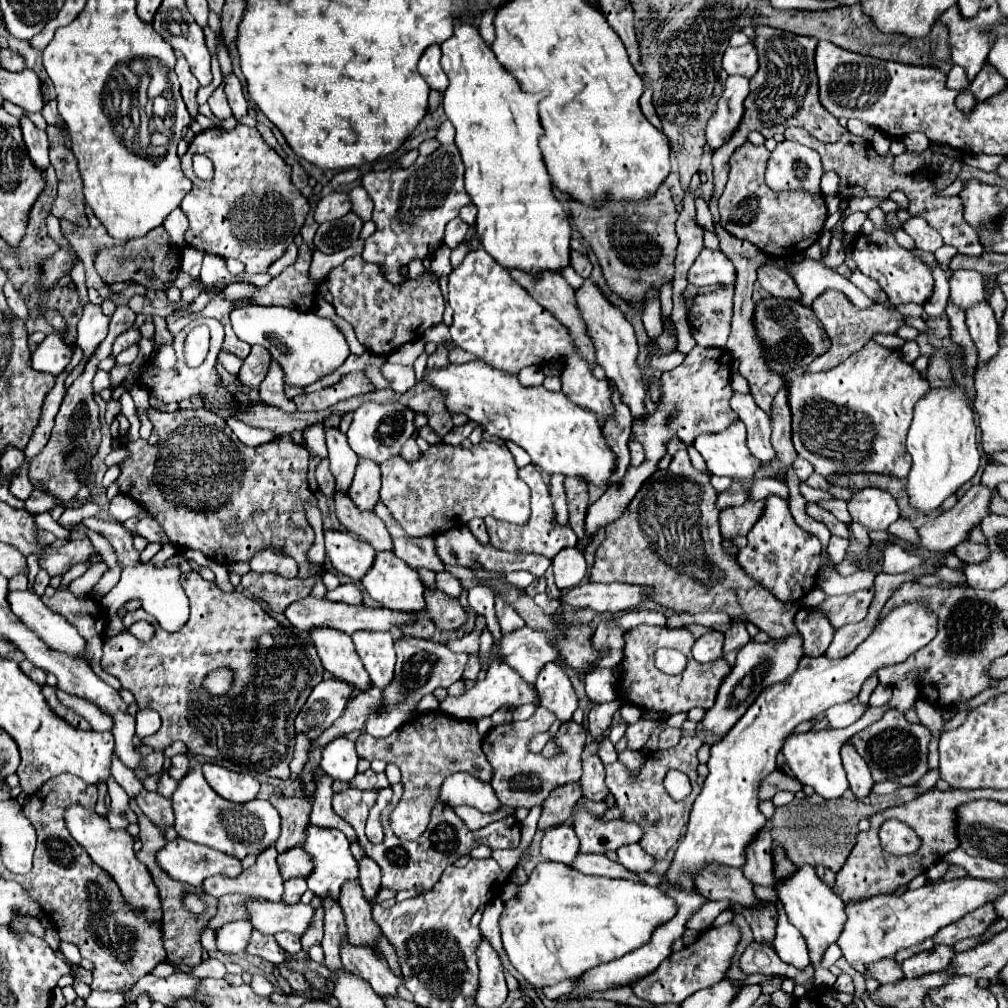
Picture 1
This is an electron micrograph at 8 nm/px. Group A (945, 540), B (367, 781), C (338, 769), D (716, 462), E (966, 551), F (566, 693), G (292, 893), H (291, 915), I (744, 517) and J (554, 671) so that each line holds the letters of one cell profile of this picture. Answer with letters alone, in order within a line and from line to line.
A
B
C
D
E
F J
G
H
I

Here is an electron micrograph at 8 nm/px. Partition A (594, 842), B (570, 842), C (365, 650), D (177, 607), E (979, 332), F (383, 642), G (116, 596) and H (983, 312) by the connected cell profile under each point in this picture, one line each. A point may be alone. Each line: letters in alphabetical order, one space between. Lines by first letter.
A
B
C F
D G
E H

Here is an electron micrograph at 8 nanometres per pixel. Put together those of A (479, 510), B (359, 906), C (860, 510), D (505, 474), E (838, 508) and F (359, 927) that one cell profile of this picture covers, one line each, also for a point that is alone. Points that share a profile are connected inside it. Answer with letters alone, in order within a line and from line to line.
A D
B F
C
E

